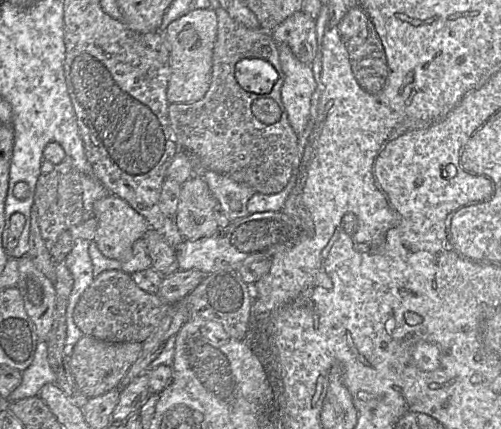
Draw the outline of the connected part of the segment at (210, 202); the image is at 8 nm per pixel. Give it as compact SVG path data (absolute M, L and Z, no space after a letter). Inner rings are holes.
M201 174L182 183L174 222L184 239L198 240L218 230L214 214L216 201Z

